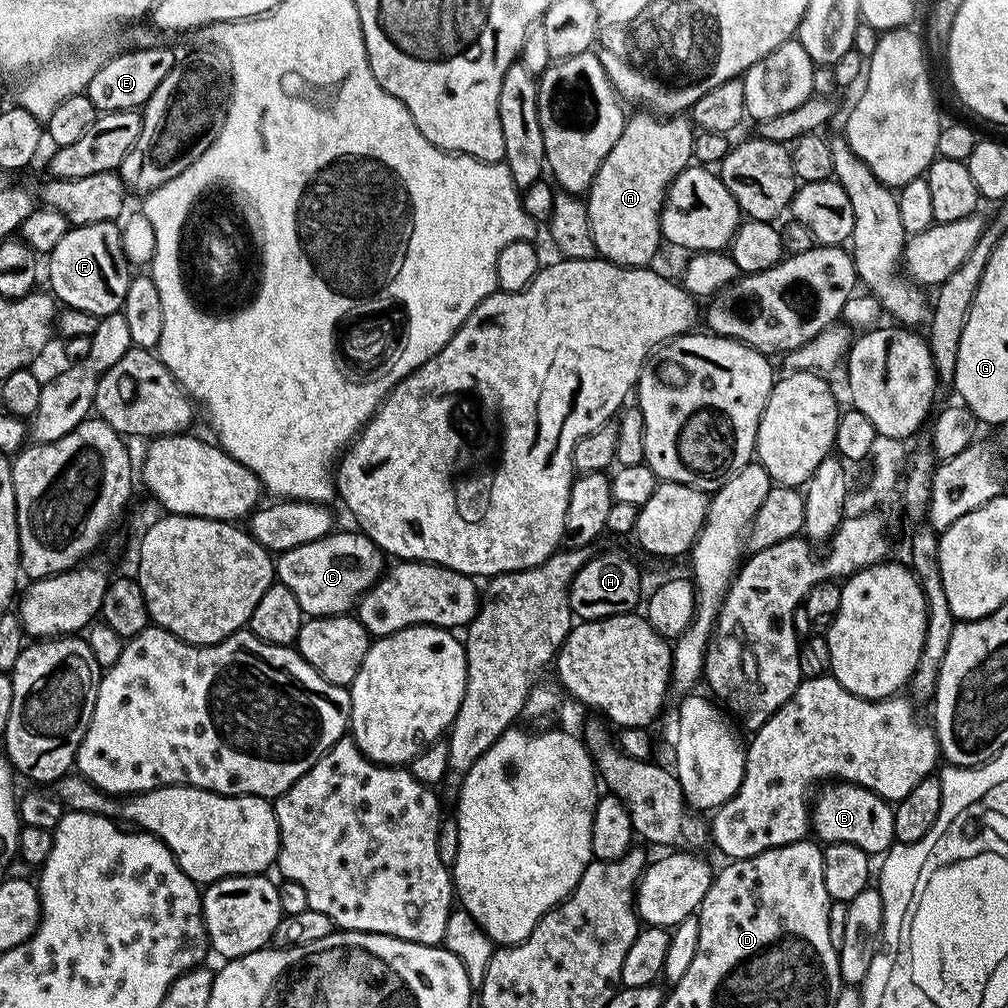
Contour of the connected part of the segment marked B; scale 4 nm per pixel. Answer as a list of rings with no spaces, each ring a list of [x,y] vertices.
[[[843,782],[825,783],[815,793],[810,804],[810,828],[814,836],[816,832],[815,839],[825,845],[849,844],[869,854],[887,852],[896,838],[893,805],[862,786]]]

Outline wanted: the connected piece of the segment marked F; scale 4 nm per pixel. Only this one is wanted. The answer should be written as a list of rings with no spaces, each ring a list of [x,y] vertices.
[[[107,220],[90,226],[69,227],[66,238],[48,253],[50,278],[47,287],[51,295],[65,309],[86,311],[99,318],[106,318],[124,307],[130,279],[130,263],[123,252],[121,225]]]

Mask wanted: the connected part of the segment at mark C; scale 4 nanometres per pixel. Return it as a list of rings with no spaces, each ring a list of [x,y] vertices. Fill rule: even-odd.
[[[333,530],[329,536],[306,542],[306,546],[294,546],[294,550],[286,550],[275,557],[275,579],[298,598],[298,606],[302,606],[305,617],[345,615],[385,571],[385,553],[363,532],[351,531]]]

